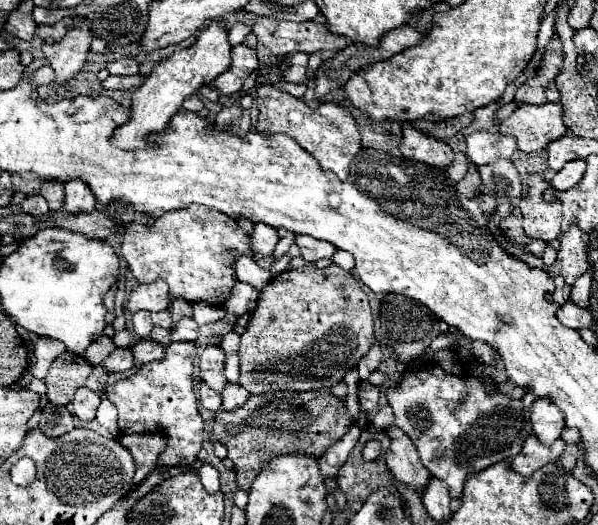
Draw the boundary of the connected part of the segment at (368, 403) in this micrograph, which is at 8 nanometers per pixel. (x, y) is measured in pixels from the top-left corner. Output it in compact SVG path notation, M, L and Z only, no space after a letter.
M361 382L359 384L359 400L361 400L361 408L365 412L373 410L377 406L377 400L379 400L379 388L377 386L371 386L369 382Z

